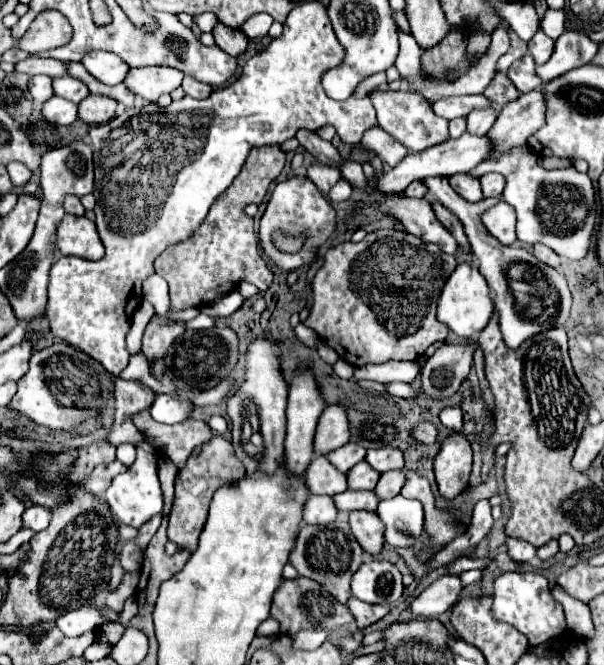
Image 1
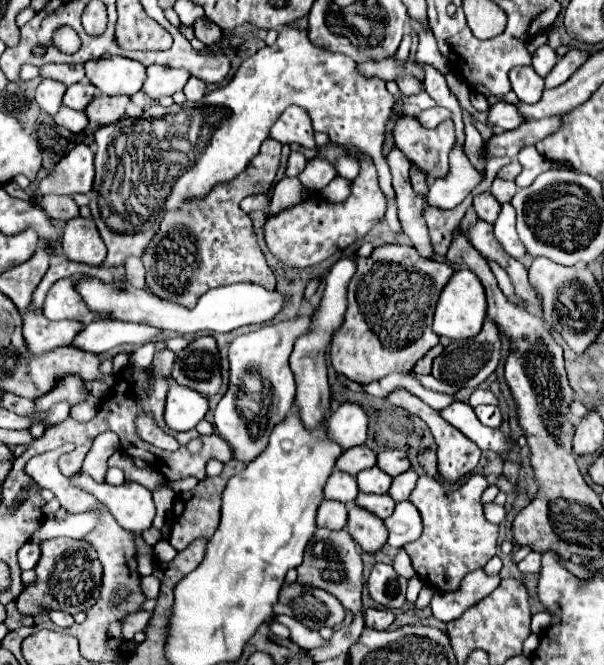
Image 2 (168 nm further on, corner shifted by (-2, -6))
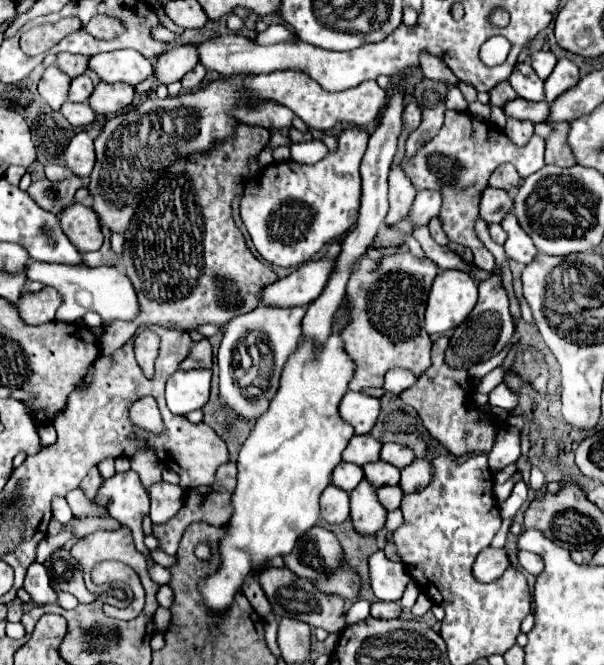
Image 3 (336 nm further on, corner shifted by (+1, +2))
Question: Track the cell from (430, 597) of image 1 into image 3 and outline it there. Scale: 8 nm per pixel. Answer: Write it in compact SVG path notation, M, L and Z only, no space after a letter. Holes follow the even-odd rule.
M485 548L473 566L473 574L479 582L493 582L497 580L509 566L509 556L505 548Z

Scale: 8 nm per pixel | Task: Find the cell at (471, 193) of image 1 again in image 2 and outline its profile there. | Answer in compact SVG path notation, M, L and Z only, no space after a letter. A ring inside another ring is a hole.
M482 192L474 196L474 210L480 220L486 220L492 224L500 212L500 204L490 192Z

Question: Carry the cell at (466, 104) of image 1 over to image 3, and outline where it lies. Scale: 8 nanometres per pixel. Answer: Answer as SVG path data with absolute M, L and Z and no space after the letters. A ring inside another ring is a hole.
M407 104L405 106L405 112L403 112L403 122L405 126L409 126L411 130L415 130L421 122L421 110L419 110L419 104Z

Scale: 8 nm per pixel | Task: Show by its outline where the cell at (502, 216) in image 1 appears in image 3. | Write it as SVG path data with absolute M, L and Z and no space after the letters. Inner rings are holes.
M507 214L505 220L501 222L501 226L509 234L509 238L505 242L507 258L521 262L521 264L531 264L533 258L537 256L537 248L535 248L533 240L529 238L529 234L519 226L517 218L513 214Z

